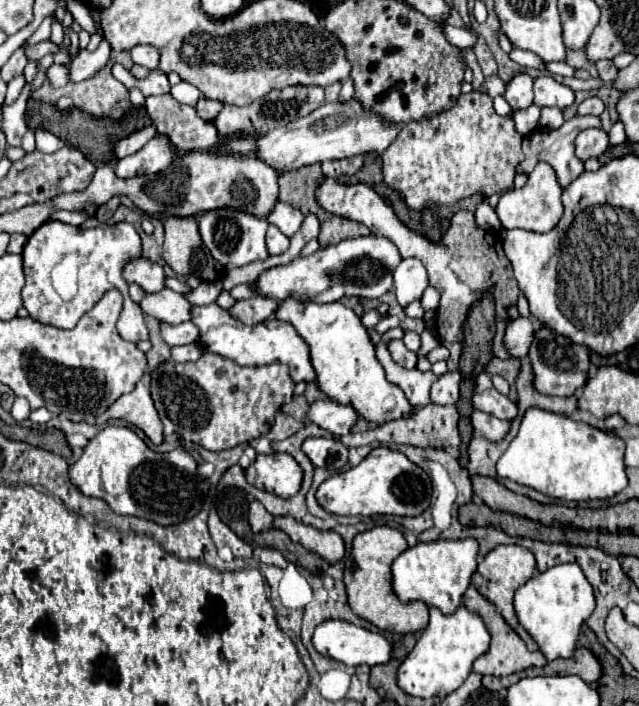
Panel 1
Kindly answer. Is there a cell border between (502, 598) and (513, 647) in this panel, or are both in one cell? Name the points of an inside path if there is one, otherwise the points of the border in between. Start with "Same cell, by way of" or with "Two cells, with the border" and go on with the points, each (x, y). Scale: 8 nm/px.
Two cells, with the border (483, 596), (494, 604), (496, 610), (508, 623), (508, 626), (511, 626), (512, 630), (516, 631), (516, 634), (524, 641), (528, 650), (532, 652)

